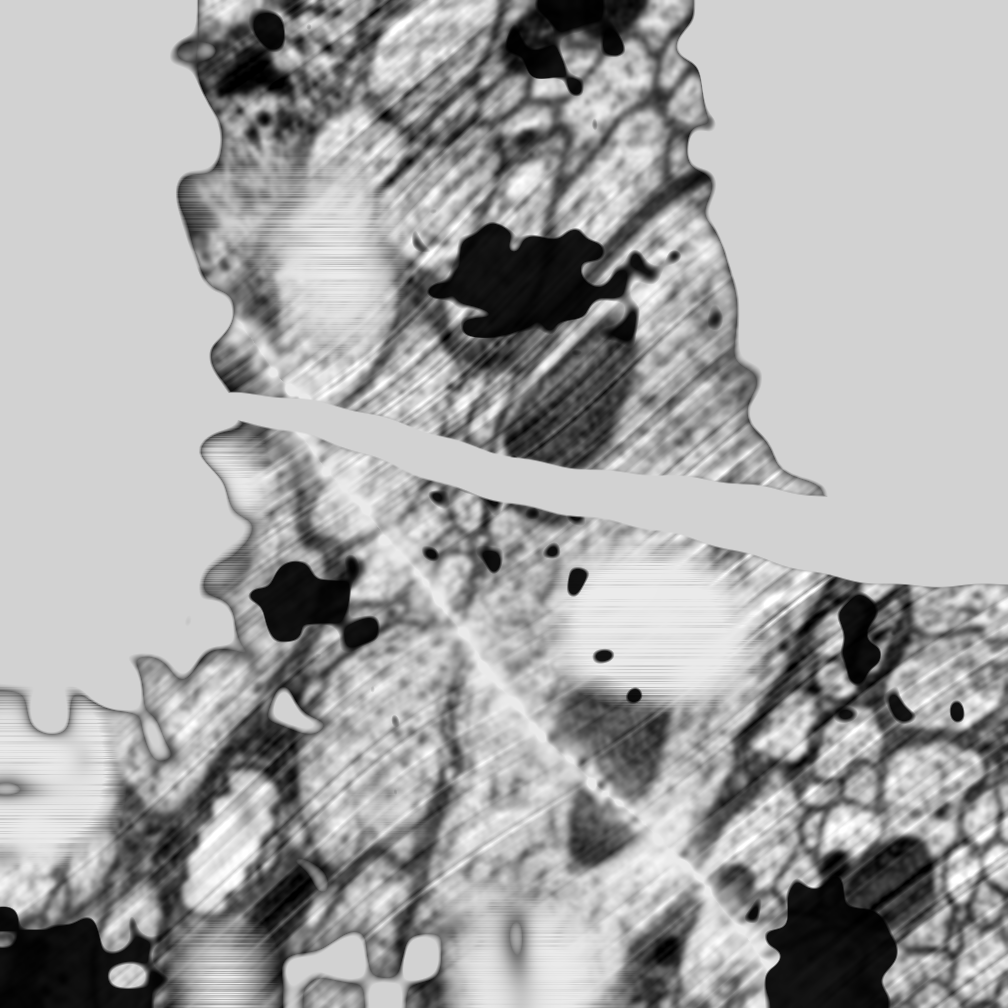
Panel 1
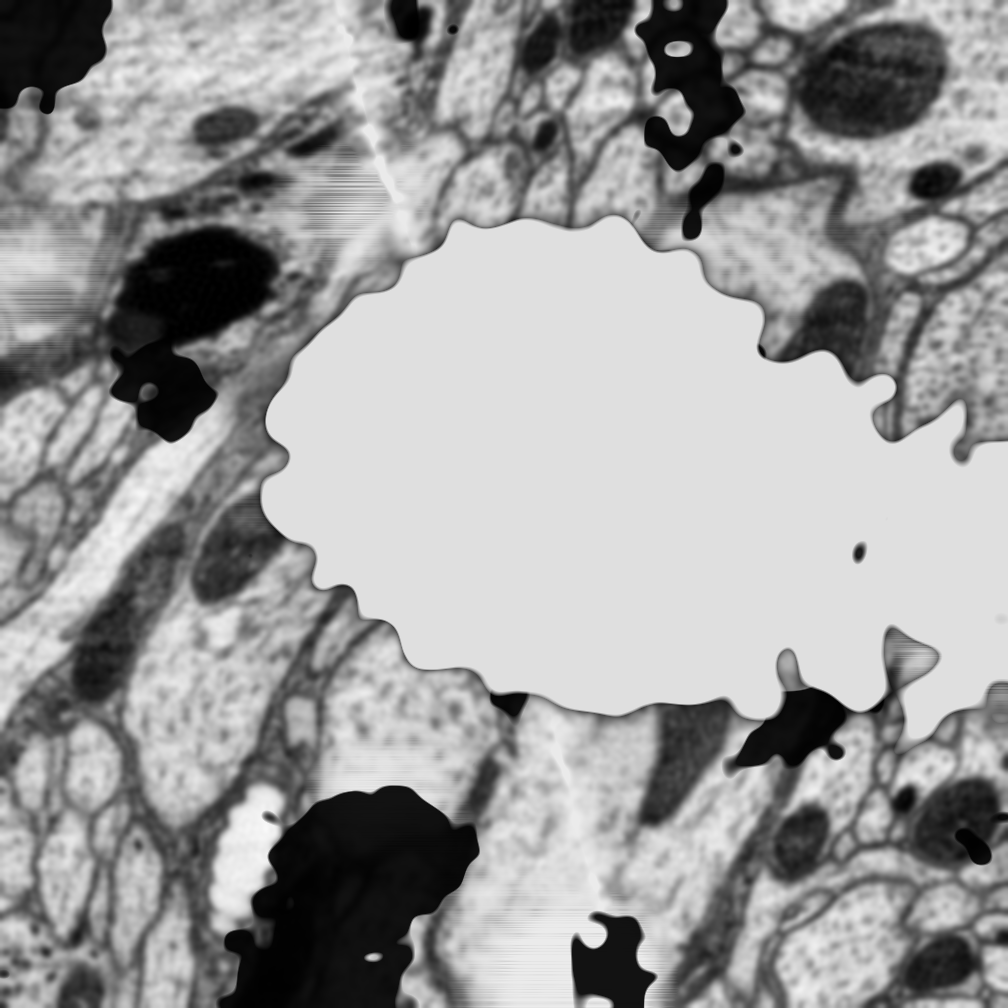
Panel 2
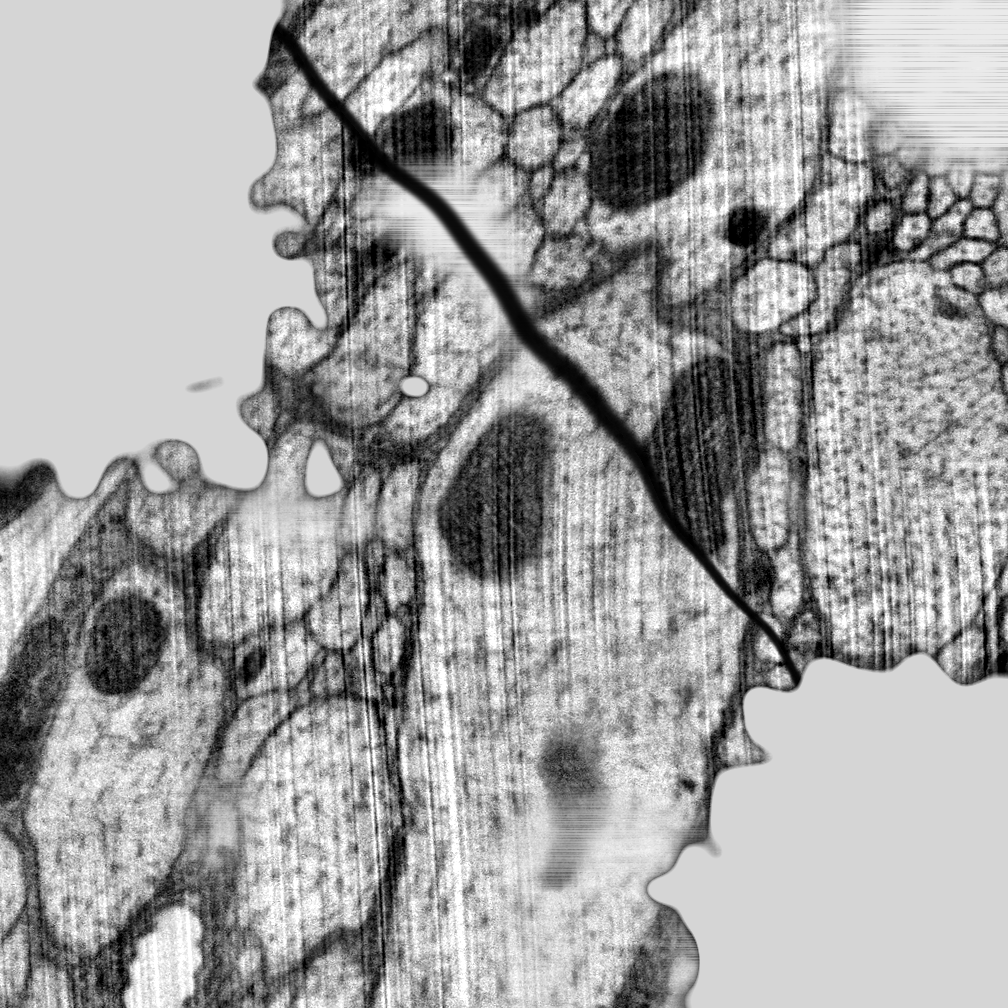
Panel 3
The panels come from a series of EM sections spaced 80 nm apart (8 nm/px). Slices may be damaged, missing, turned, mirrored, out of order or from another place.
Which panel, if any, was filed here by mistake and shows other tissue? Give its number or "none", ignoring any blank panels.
none

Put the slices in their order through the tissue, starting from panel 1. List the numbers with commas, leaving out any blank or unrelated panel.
1, 2, 3

